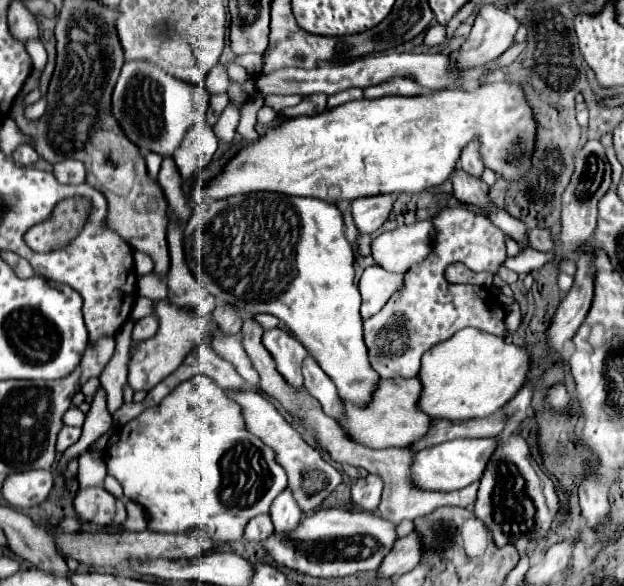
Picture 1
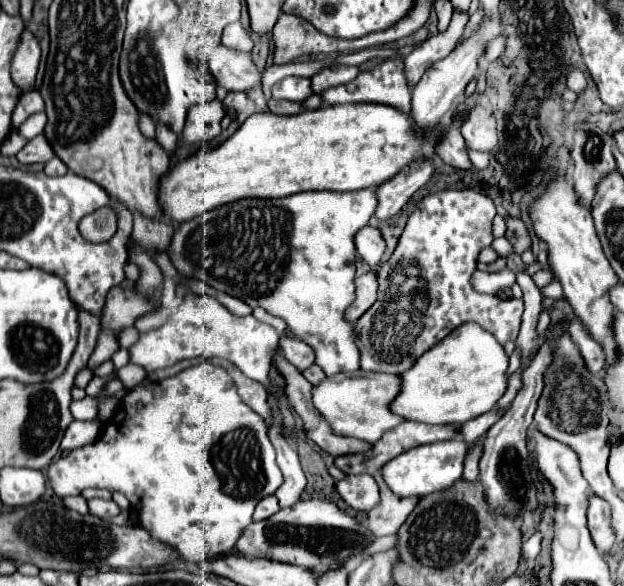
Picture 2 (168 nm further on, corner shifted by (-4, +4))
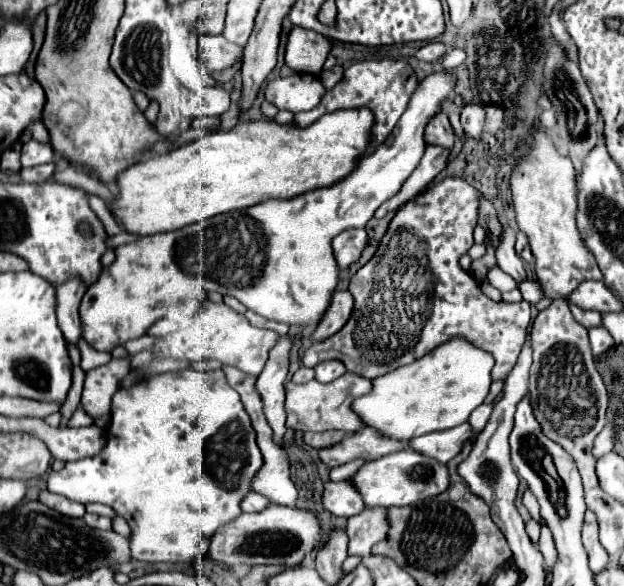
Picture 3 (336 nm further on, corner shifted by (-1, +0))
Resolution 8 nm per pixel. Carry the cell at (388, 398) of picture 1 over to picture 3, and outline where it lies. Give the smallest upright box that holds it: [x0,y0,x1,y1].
[285,374,371,434]

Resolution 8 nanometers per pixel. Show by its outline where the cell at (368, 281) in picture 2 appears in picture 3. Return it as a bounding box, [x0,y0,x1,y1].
[313,290,353,342]

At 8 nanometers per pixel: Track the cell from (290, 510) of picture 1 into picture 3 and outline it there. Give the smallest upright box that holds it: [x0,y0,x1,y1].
[257,336,293,444]

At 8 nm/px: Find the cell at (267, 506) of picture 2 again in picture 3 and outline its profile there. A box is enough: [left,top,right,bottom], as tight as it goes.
[239,492,269,512]

